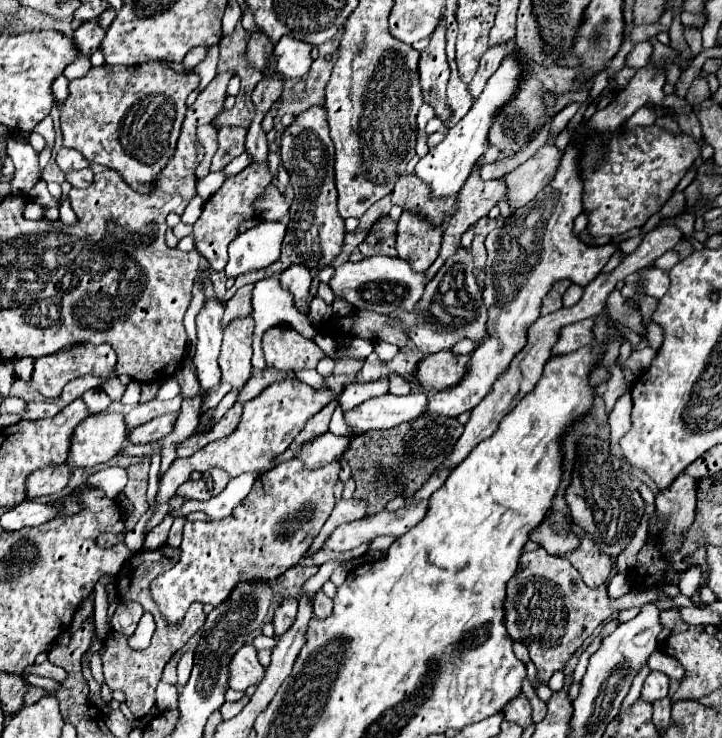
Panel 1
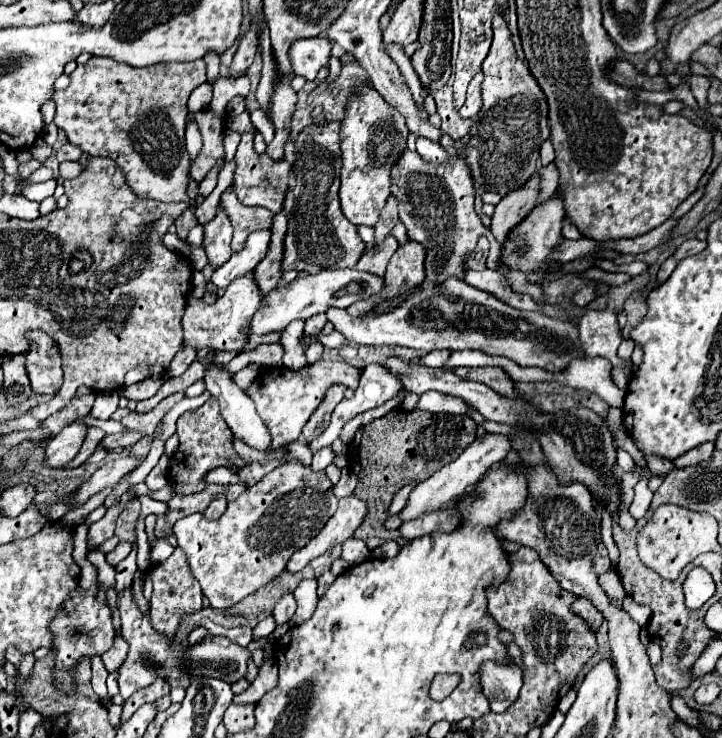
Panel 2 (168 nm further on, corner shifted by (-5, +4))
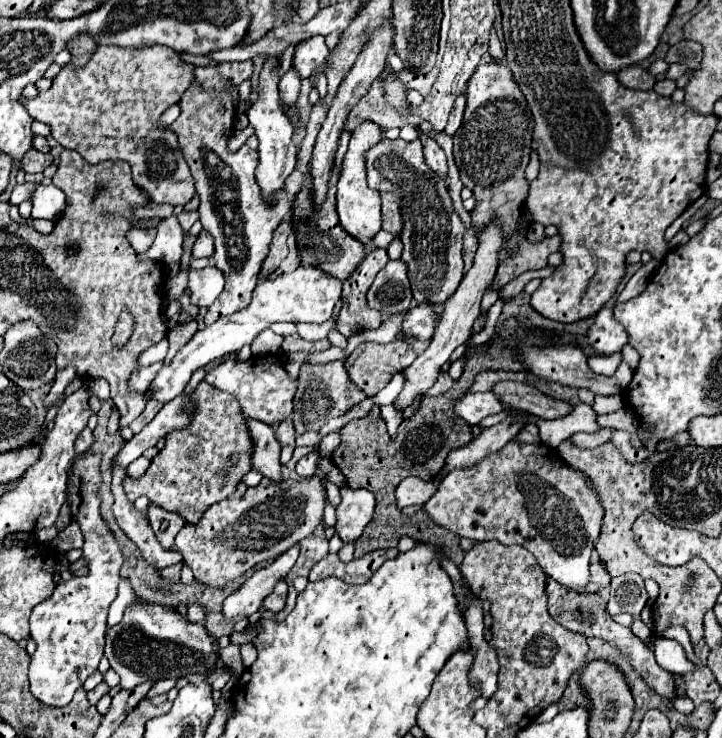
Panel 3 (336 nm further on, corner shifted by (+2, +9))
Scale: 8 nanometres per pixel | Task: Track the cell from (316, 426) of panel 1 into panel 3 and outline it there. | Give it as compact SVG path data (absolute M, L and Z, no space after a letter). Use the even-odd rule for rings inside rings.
M335 360L335 362L327 362L327 364L303 364L299 378L297 378L297 394L293 398L293 414L291 414L295 430L299 434L303 434L307 430L317 432L331 418L343 416L347 412L347 408L353 406L351 388L353 388L353 384L347 380L343 360Z

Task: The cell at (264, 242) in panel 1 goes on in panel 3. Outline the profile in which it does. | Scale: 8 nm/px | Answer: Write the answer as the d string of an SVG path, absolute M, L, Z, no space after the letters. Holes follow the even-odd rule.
M189 268L189 288L191 288L191 304L195 306L211 306L217 296L223 292L225 278L217 268L191 270Z

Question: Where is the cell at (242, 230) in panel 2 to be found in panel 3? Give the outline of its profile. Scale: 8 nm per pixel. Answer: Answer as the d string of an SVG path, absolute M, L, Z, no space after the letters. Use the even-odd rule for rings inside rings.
M251 60L195 66L195 78L189 90L179 100L181 116L169 126L177 134L179 148L197 184L197 194L201 200L199 220L203 228L215 238L215 266L227 276L227 284L221 298L217 298L217 302L211 304L205 314L207 326L221 316L233 314L249 306L249 298L259 280L261 262L265 262L265 254L269 252L271 236L293 206L293 196L289 198L285 190L275 194L275 206L267 206L265 202L261 202L261 190L253 178L253 172L259 162L257 150L251 150L245 144L235 154L227 150L227 140L233 134L235 104L233 98L225 92L225 86L239 86L243 80L249 80L251 74Z

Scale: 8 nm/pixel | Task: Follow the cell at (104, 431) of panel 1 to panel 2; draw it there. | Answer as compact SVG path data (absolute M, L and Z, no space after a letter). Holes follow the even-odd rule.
M72 423L64 427L48 445L46 445L46 463L50 467L64 467L72 463L72 459L80 453L82 443L88 435L90 425Z

